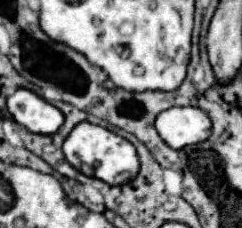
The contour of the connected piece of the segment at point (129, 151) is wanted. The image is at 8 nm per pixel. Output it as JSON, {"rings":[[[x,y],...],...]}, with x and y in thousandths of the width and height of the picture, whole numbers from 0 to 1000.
{"rings":[[[335,535],[302,561],[302,579],[277,596],[277,614],[260,632],[260,667],[269,667],[277,711],[293,728],[310,728],[326,754],[343,754],[351,772],[376,772],[376,781],[409,781],[459,816],[508,807],[508,798],[525,807],[574,763],[574,693],[566,693],[550,632],[525,623],[517,605],[467,588],[459,570],[434,570],[417,553],[368,544],[368,535]]]}

